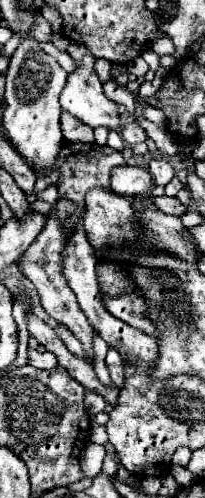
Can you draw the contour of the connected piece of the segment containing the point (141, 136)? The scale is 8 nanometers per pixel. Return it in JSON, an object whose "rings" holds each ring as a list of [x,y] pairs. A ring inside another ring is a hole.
{"rings":[[[130,122],[128,126],[124,126],[120,134],[122,134],[122,140],[124,140],[124,142],[128,142],[130,146],[132,146],[132,144],[136,144],[136,142],[146,142],[146,138],[148,138],[148,136],[146,136],[146,132],[140,128],[140,124],[138,124],[138,122]]]}

